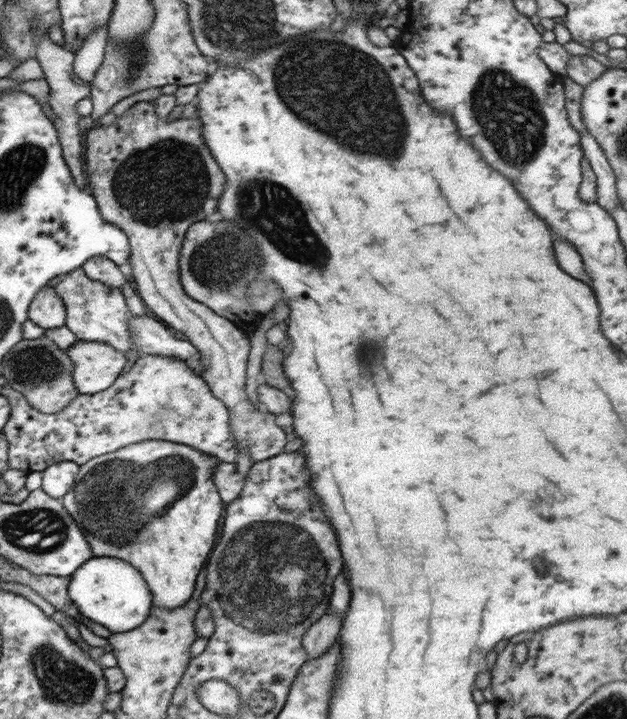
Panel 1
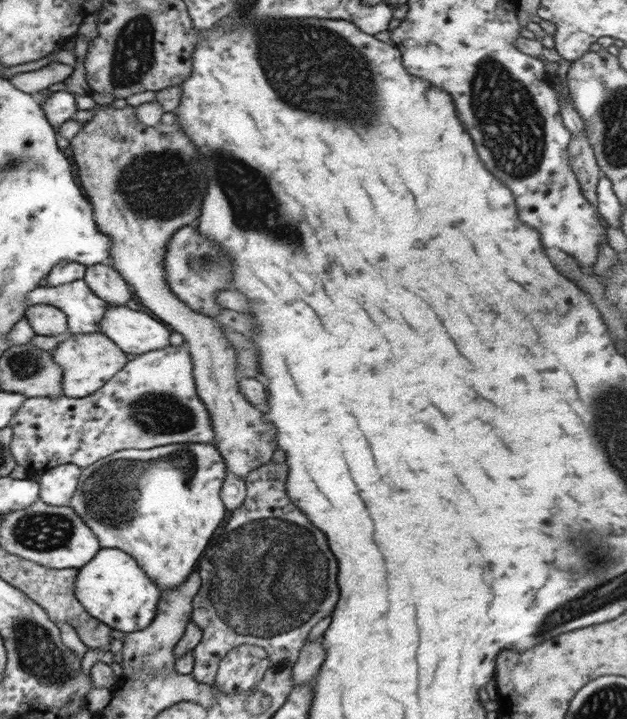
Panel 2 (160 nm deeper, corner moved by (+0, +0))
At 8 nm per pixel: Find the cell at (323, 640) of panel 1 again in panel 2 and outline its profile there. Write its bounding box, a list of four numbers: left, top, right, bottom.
[292,638,327,684]

